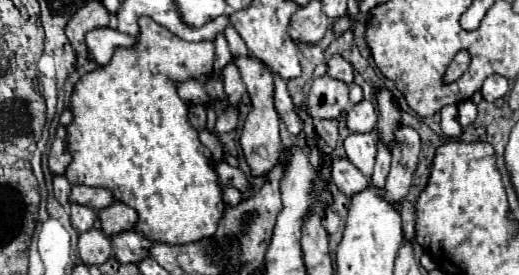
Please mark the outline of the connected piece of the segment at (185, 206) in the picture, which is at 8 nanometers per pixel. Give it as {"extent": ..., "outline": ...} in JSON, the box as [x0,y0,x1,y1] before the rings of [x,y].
{"extent":[65,18,225,244],"outline":[[[139,18],[139,26],[141,34],[137,36],[135,48],[117,50],[107,66],[83,76],[75,86],[71,102],[75,118],[67,126],[73,162],[69,164],[65,178],[71,184],[103,186],[111,190],[115,200],[137,210],[137,232],[167,244],[189,244],[215,234],[225,204],[219,178],[205,154],[205,146],[199,142],[197,130],[189,124],[187,104],[179,98],[175,84],[209,74],[213,70],[215,44],[179,40],[151,18]]]}

